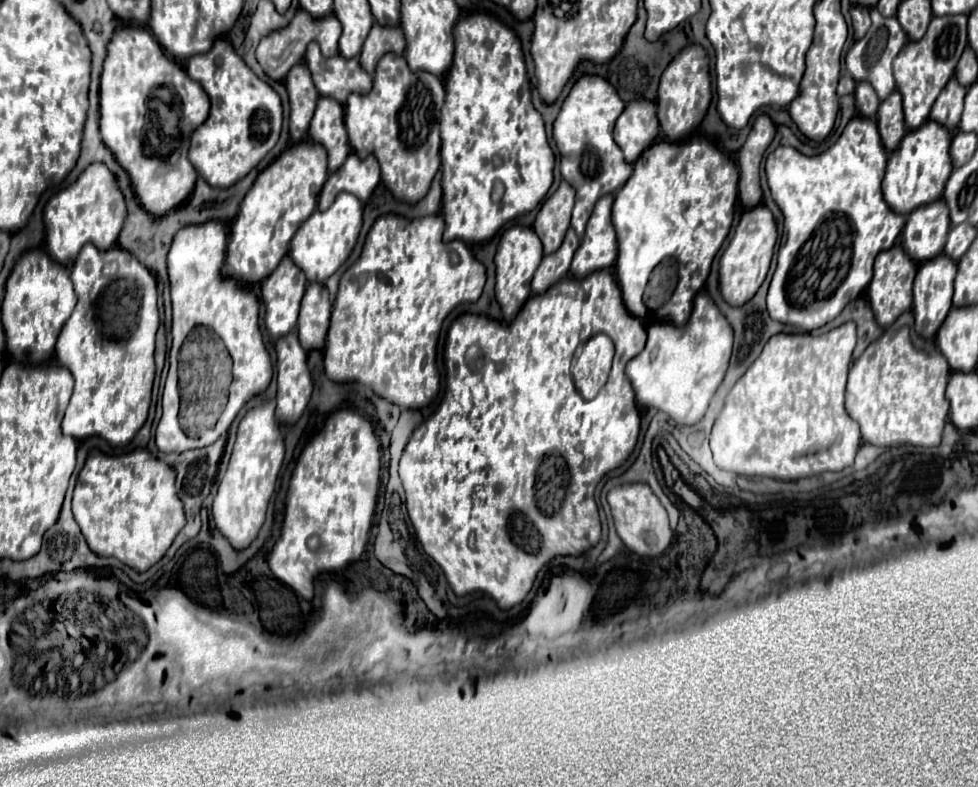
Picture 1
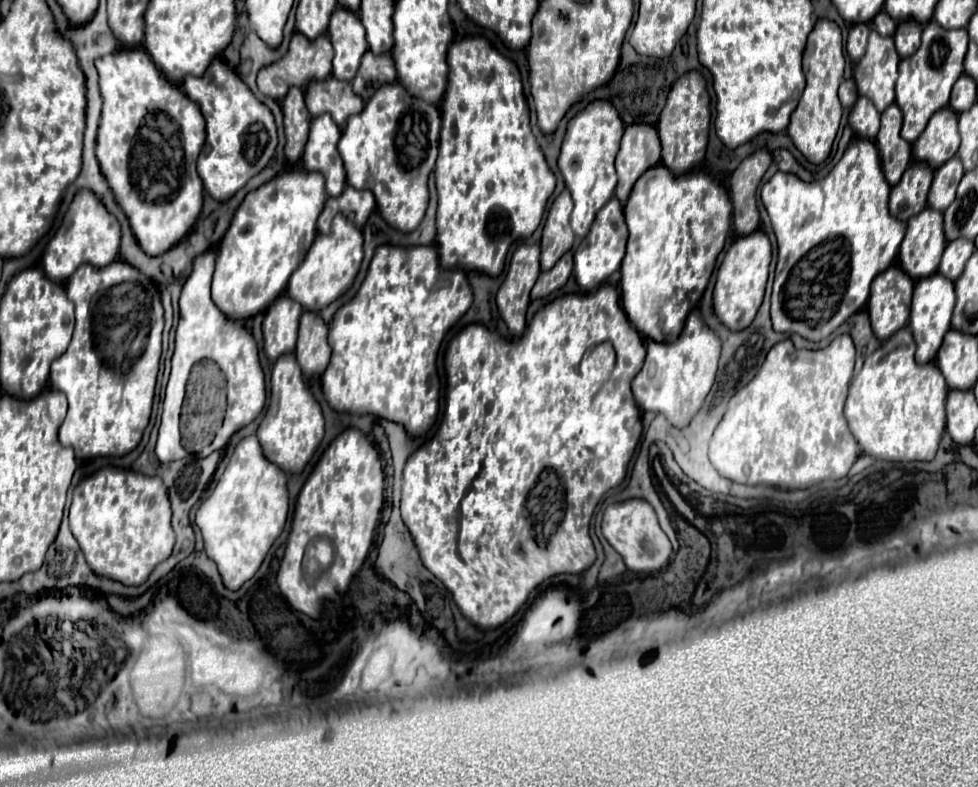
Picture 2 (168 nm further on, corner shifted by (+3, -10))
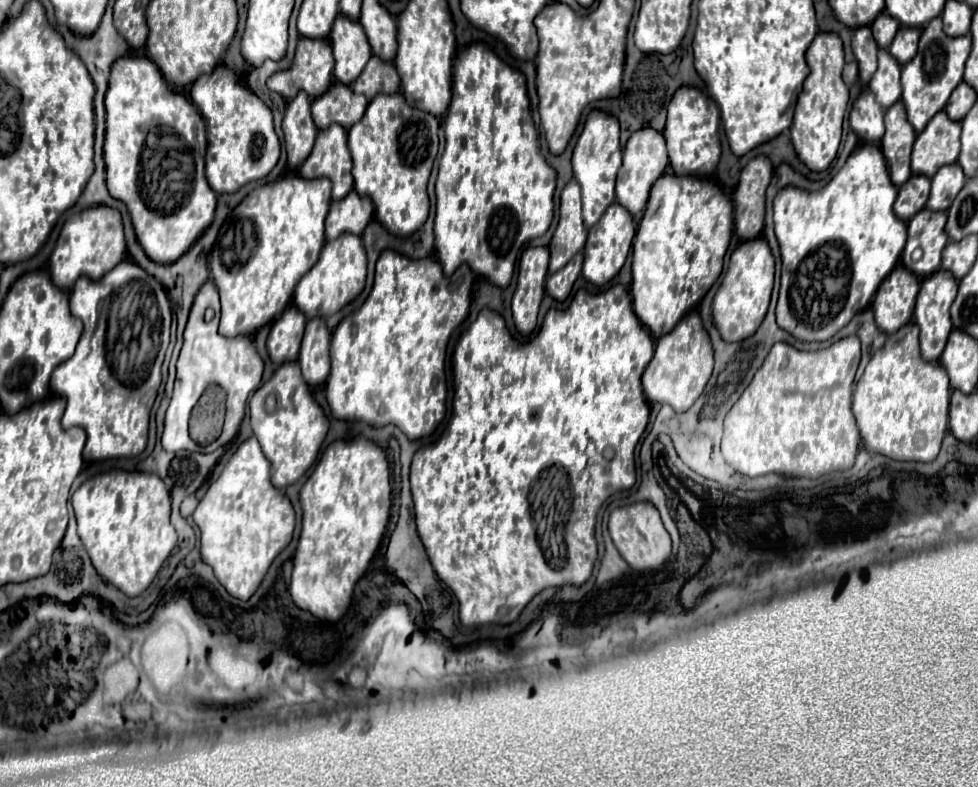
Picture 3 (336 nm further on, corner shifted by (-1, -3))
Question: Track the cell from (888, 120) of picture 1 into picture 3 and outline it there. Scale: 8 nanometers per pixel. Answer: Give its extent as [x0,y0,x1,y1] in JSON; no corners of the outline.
[880,101,916,187]

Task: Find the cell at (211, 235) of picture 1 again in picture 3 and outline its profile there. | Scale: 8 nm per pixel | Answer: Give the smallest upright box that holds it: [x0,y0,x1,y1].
[162,279,264,451]

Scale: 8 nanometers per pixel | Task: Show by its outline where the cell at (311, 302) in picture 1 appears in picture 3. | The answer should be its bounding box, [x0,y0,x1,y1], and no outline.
[298,317,330,387]

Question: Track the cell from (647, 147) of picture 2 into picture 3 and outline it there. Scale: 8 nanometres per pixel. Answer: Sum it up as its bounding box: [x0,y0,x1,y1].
[616,127,668,215]

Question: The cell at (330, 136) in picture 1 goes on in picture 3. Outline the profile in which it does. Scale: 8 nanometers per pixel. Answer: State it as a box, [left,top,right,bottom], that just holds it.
[300,123,352,201]

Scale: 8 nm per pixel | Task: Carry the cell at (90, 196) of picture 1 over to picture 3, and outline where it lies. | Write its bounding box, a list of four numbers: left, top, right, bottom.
[50,205,126,291]

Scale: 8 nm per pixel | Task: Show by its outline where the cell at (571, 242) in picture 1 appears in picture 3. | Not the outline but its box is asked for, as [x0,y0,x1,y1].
[546,253,584,301]

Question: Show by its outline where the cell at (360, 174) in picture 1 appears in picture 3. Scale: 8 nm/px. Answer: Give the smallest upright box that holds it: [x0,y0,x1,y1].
[326,189,374,239]

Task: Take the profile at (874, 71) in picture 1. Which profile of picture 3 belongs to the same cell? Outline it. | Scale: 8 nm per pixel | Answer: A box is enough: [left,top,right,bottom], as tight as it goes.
[868,49,902,109]

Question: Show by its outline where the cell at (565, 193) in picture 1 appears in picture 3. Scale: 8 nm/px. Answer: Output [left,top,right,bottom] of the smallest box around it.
[548,179,586,273]

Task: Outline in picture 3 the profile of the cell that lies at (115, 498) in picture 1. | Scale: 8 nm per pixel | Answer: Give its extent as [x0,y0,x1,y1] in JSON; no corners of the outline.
[72,471,176,597]

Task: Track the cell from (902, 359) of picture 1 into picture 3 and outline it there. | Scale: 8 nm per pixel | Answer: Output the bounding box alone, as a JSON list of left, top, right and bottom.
[852,321,952,461]

